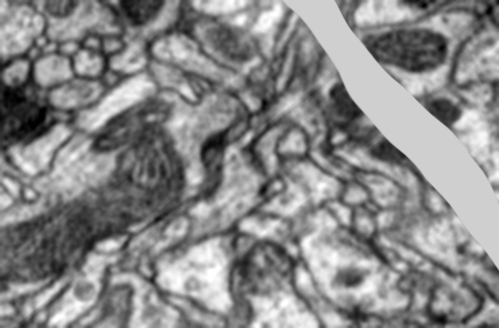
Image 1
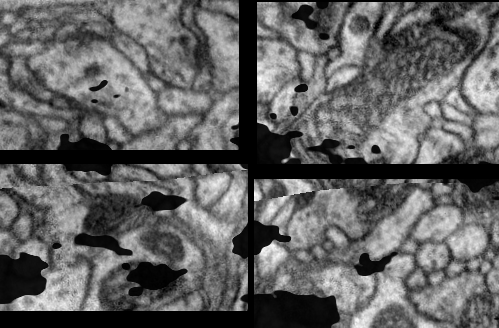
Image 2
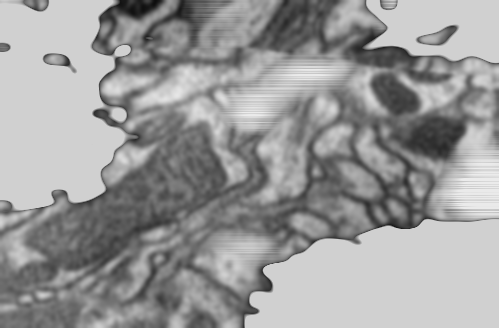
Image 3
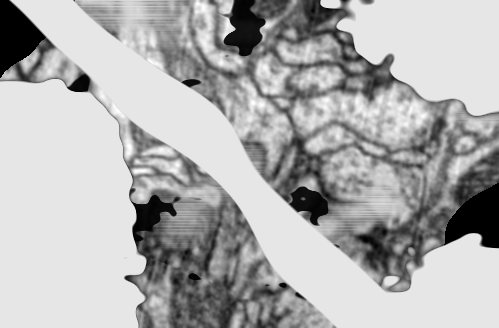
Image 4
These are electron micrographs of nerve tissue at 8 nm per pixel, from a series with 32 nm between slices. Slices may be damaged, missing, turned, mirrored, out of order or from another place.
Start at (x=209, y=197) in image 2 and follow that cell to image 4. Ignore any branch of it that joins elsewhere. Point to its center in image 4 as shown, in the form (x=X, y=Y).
(x=271, y=74)

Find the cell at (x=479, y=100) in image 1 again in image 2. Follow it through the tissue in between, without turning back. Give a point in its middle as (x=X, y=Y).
(x=64, y=253)

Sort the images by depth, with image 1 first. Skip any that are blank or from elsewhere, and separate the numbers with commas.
1, 2, 3, 4

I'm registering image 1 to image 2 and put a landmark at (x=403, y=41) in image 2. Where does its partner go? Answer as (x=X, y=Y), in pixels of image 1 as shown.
(x=44, y=267)

